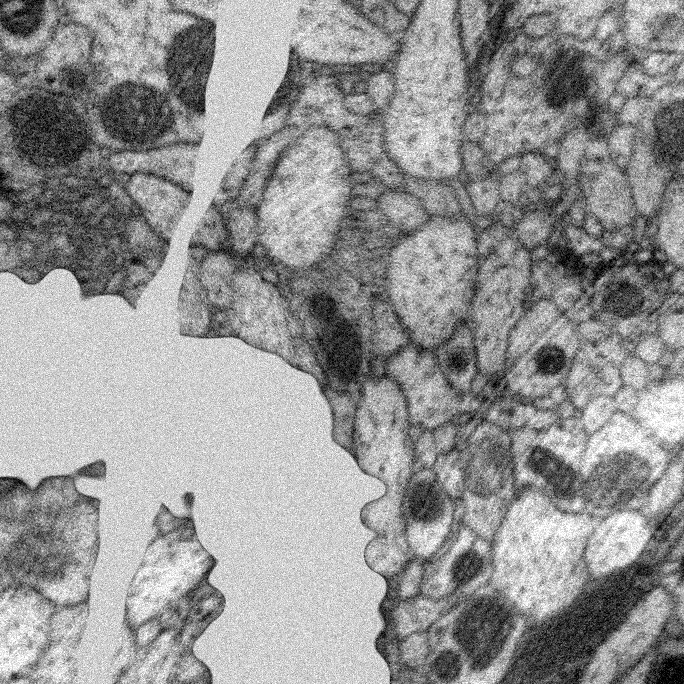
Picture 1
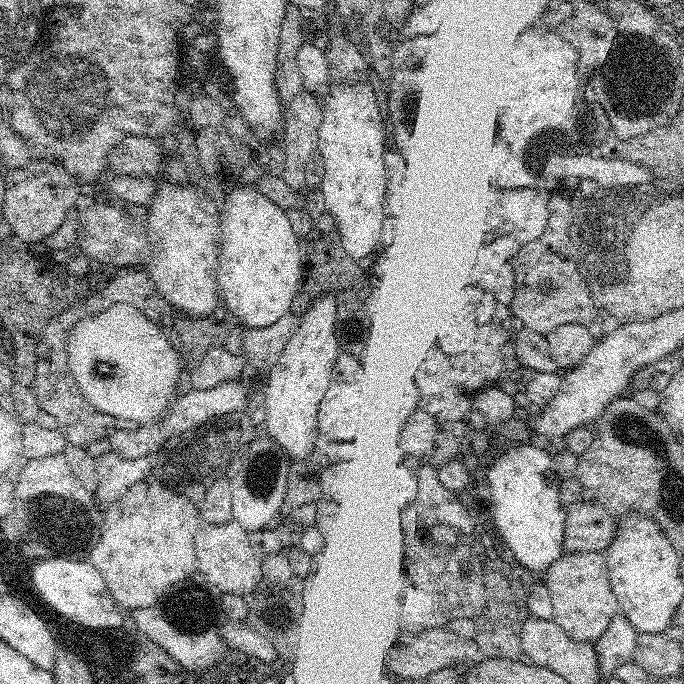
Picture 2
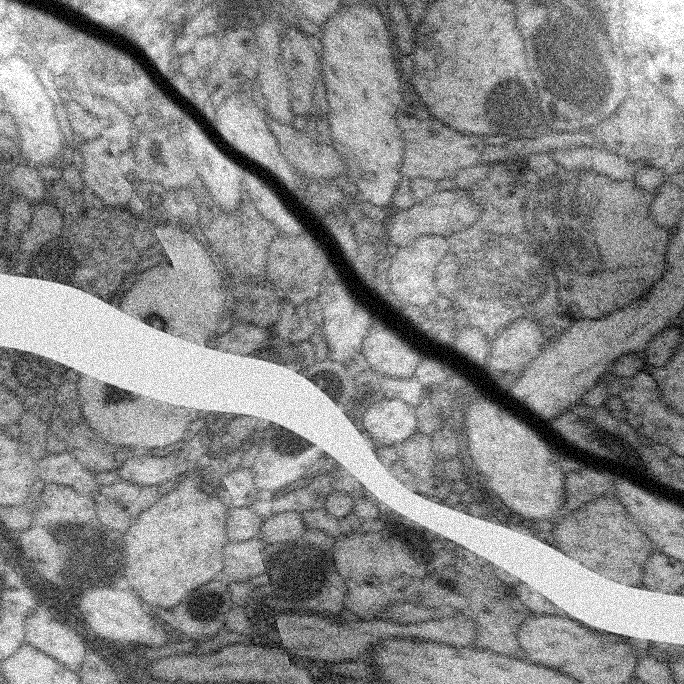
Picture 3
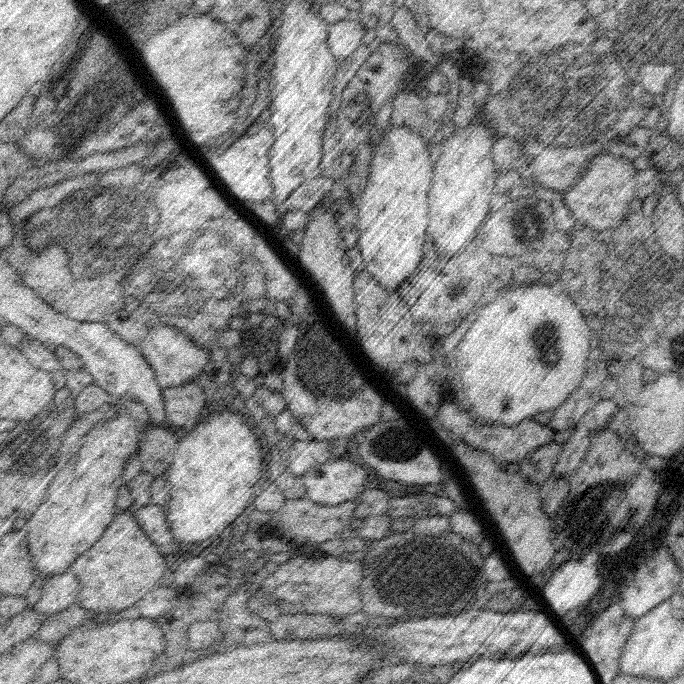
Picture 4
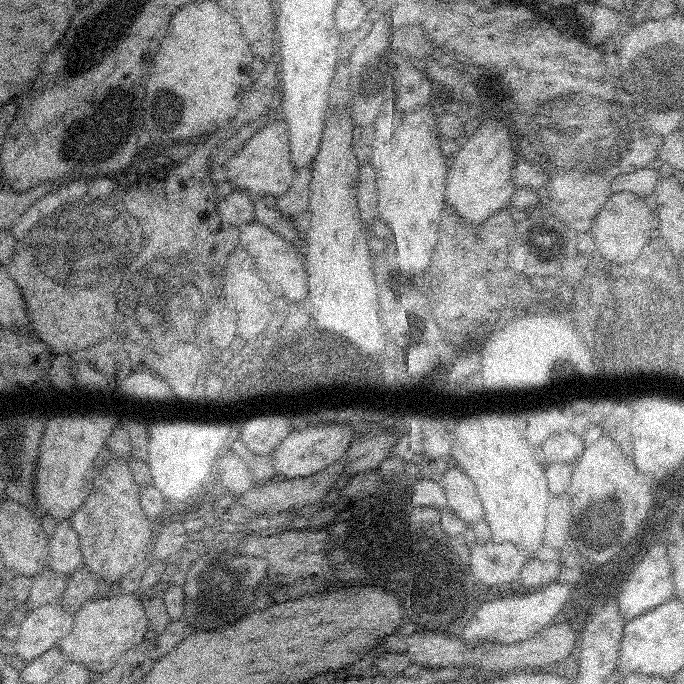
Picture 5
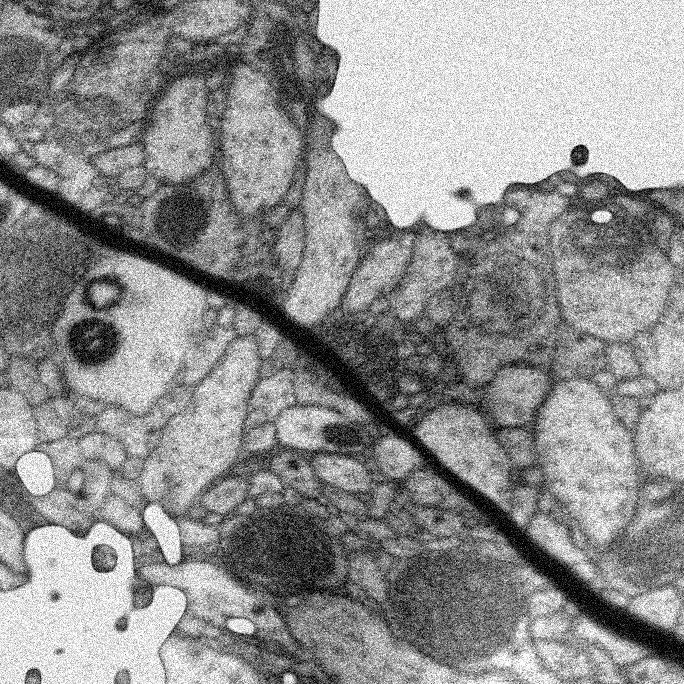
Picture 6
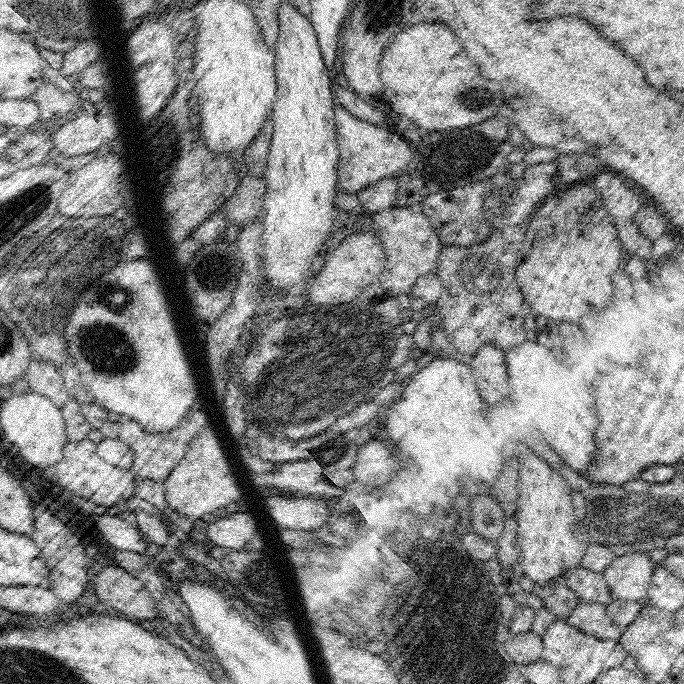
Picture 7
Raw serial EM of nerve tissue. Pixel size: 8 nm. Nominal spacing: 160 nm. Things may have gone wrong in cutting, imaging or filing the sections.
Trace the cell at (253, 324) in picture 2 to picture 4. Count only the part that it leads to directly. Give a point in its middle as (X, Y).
(390, 227)

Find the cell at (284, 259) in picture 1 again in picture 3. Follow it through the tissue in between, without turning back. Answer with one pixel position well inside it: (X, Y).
(362, 82)

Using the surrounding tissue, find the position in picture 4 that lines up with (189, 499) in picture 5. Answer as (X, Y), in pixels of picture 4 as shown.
(220, 524)

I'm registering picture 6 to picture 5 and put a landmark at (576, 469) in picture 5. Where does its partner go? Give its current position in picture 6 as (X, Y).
(95, 465)

